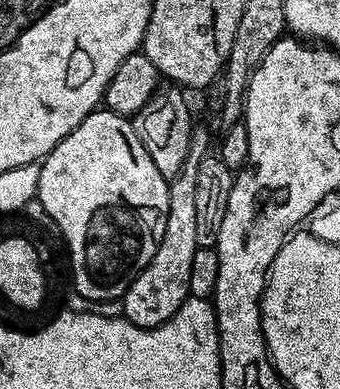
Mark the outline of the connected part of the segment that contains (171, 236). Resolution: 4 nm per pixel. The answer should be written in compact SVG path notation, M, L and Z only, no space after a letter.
M196 127L189 138L189 154L185 166L181 166L174 180L167 185L169 190L169 214L165 218L165 234L157 246L157 254L133 278L127 293L121 298L122 315L129 322L142 328L156 328L171 320L173 314L189 299L189 266L193 254L199 249L197 242L197 169L209 155L211 136L205 129Z

